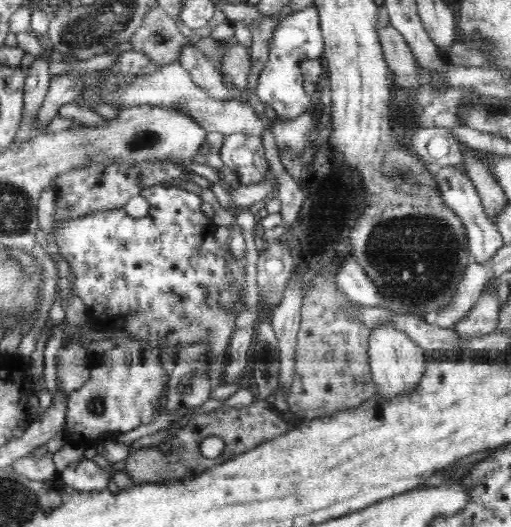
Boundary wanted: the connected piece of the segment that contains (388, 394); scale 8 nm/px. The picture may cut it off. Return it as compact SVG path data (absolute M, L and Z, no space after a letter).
M385 324L370 330L368 355L376 394L387 400L415 390L420 378L423 378L426 364L424 350L394 326Z

